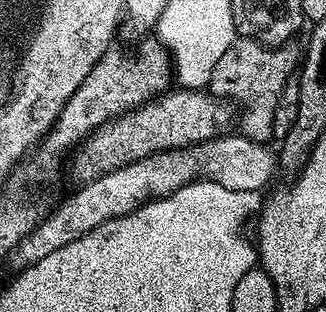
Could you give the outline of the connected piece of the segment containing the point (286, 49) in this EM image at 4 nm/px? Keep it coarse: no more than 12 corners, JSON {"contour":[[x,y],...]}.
{"contour":[[238,38],[207,87],[268,144],[298,67],[293,45]]}

